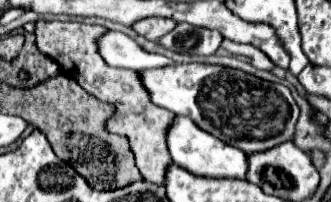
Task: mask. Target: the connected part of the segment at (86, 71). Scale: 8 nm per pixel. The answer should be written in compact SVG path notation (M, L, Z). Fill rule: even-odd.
M36 22L36 46L42 54L56 60L64 74L74 78L88 94L96 96L102 102L112 102L116 106L116 114L108 120L108 130L120 136L128 136L130 148L136 156L136 166L146 182L164 184L168 164L172 164L168 146L166 146L166 130L168 124L176 118L172 112L158 108L152 104L148 90L144 88L140 74L136 70L122 70L104 64L104 58L98 52L98 39L104 36L104 26L90 26L82 22Z

